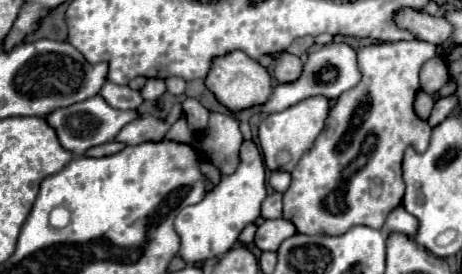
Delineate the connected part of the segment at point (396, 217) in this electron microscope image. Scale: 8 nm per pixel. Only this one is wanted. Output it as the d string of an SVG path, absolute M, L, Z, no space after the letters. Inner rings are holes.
M397 205L389 213L385 225L381 227L381 233L383 235L393 233L393 231L395 233L407 233L407 235L415 235L415 231L417 231L417 219L413 215L409 215L401 205Z

